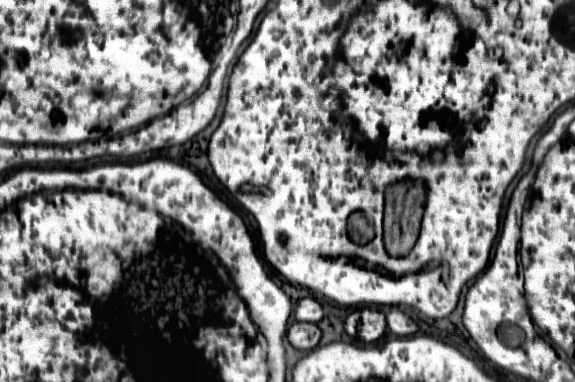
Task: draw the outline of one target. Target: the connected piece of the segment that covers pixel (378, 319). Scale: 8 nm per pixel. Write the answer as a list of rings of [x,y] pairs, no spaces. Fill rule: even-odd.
[[[365,307],[352,312],[344,324],[346,332],[364,342],[376,342],[386,330],[386,316],[376,308]]]

